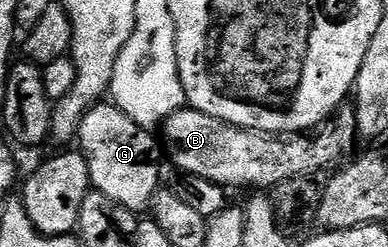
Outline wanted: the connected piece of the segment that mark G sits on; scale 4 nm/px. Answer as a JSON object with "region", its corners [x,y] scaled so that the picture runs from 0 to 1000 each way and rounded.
{"region":[[[268,409],[253,433],[232,433],[224,445],[198,551],[198,579],[206,579],[201,591],[209,599],[211,623],[224,632],[224,664],[235,684],[237,761],[291,798],[291,814],[322,830],[335,854],[351,862],[376,858],[369,850],[376,838],[381,850],[392,834],[415,757],[410,745],[410,611],[415,628],[415,595],[412,583],[410,595],[399,583],[399,563],[389,547],[397,543],[381,518],[353,506],[353,490],[335,482],[309,433]]]}

